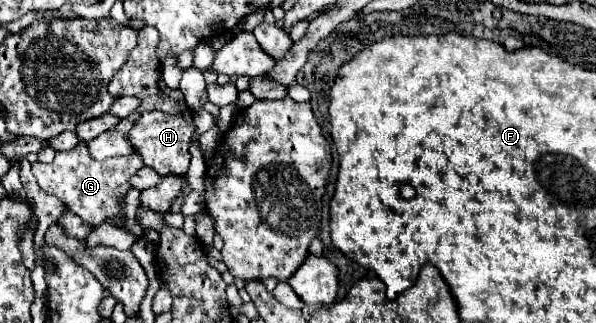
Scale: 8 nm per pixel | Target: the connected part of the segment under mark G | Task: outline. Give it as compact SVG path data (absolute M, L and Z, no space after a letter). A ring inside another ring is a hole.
M79 142L73 150L57 152L55 160L51 164L35 162L33 174L37 178L37 184L47 194L55 194L71 212L75 212L79 218L85 218L85 222L103 224L105 220L121 220L123 218L123 206L121 200L131 190L129 178L135 176L137 170L141 170L145 164L139 160L139 156L115 156L107 158L105 162L99 162L87 154L87 144Z

